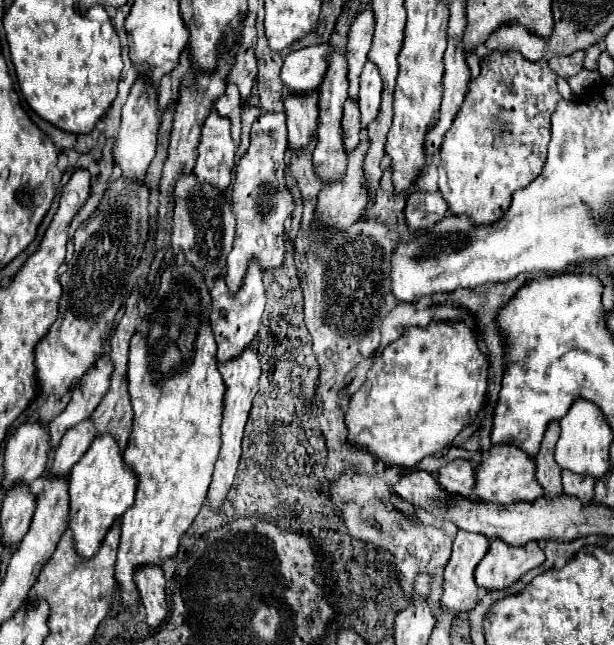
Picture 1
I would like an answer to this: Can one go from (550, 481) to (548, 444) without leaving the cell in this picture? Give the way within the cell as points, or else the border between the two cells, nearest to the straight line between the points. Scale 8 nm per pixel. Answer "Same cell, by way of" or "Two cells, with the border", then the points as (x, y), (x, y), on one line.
Same cell, by way of (553, 475)

